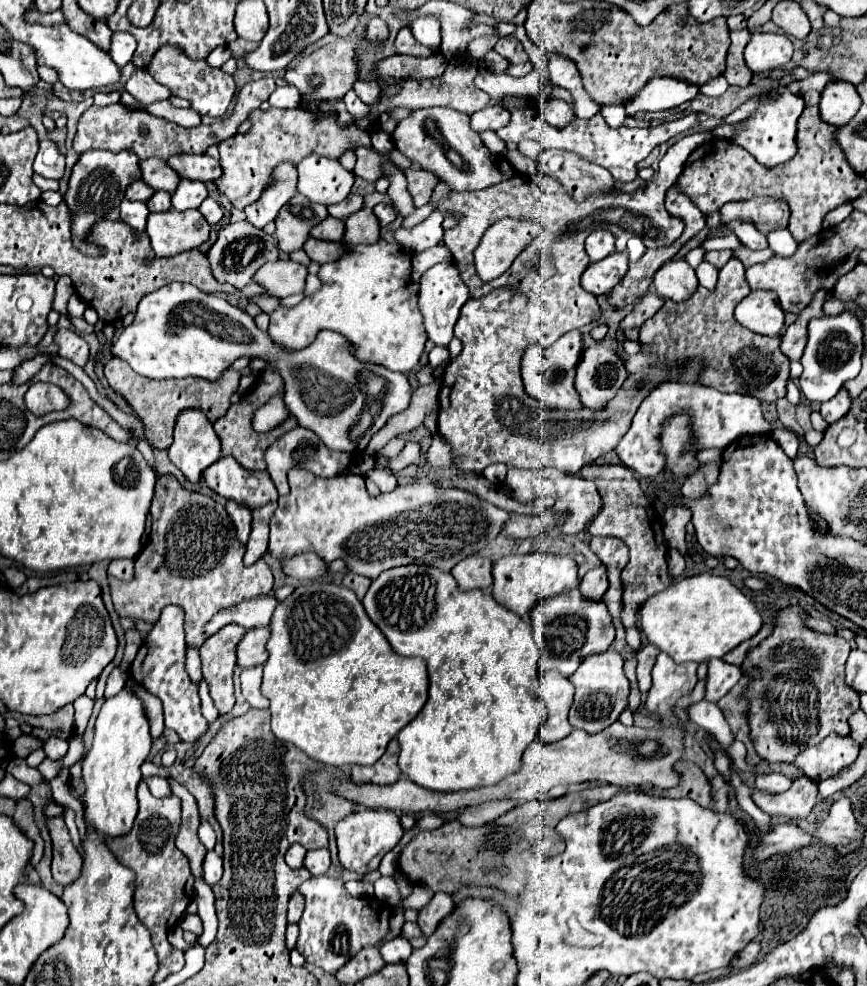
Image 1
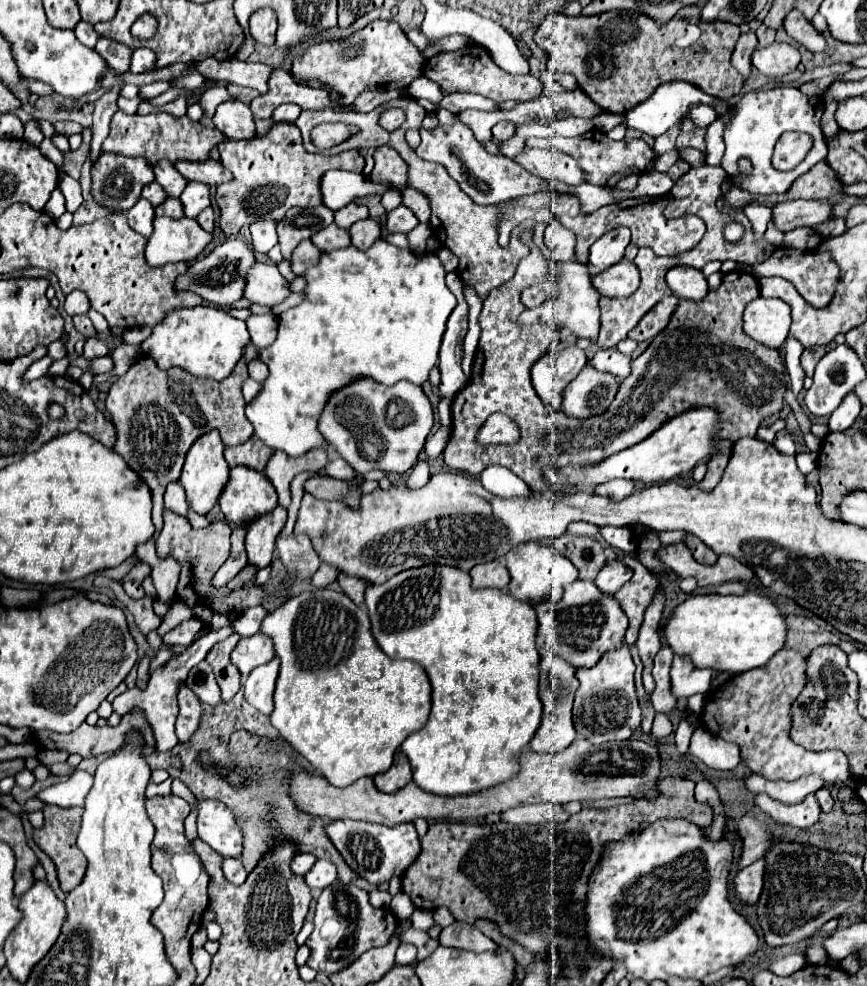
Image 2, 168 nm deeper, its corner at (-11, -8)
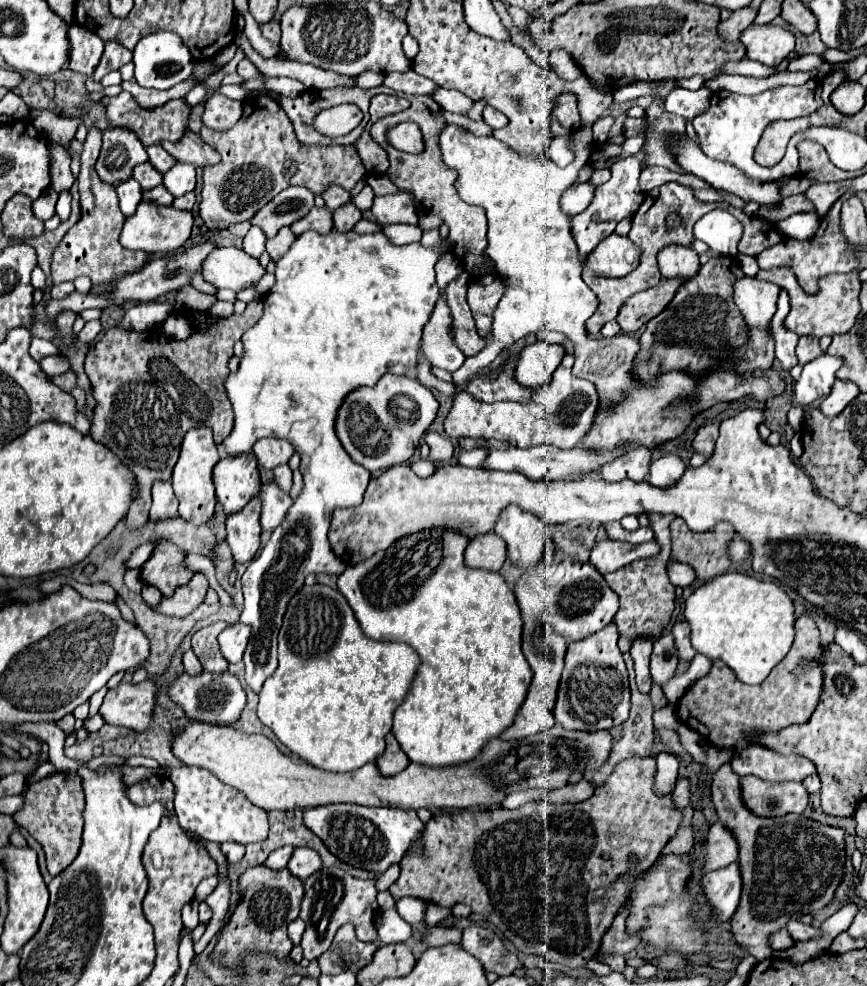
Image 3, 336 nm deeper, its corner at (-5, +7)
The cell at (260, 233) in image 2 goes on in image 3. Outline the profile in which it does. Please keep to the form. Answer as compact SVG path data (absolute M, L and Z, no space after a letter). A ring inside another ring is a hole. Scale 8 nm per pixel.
M250 228L250 232L244 236L244 242L242 242L242 250L248 252L248 256L252 258L260 258L260 254L264 252L264 244L266 244L266 236L260 228Z

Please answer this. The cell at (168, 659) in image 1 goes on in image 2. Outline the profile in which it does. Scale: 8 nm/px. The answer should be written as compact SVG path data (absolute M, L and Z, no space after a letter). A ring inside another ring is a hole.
M180 683L178 705L180 713L176 719L176 735L180 743L186 743L186 739L190 739L190 735L194 735L194 731L198 729L202 717L202 703L200 697L192 689L188 689L186 683Z

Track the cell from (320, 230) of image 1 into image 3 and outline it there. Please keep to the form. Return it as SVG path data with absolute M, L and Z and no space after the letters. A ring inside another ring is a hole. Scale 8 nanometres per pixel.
M312 208L304 218L300 218L298 222L294 222L290 226L290 230L300 236L306 230L316 230L320 234L326 234L332 230L332 214L326 208Z

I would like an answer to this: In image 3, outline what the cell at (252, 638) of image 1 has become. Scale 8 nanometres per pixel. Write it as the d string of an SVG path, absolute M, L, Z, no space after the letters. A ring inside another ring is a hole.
M246 624L228 626L228 628L218 636L220 650L222 650L224 658L226 658L230 664L238 664L238 662L242 660L242 654L244 654L244 650L246 650L248 638L250 638L250 628L248 628Z

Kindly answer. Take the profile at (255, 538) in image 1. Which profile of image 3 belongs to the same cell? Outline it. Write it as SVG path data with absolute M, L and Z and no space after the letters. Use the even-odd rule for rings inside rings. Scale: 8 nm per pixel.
M252 498L240 512L230 514L226 532L234 562L250 562L260 548L260 500Z

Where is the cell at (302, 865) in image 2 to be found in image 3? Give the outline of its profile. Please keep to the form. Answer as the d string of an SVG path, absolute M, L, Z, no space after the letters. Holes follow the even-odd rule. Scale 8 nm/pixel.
M282 846L280 850L274 850L268 858L266 858L266 866L268 868L272 868L272 870L282 870L282 868L286 868L286 864L288 864L288 860L290 860L290 856L292 856L292 846Z

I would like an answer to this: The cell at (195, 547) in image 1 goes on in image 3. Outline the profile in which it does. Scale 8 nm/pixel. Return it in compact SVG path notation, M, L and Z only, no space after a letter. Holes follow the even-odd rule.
M156 480L152 484L152 508L150 508L150 520L158 522L164 518L178 516L176 512L178 500L174 496L174 491L170 481Z

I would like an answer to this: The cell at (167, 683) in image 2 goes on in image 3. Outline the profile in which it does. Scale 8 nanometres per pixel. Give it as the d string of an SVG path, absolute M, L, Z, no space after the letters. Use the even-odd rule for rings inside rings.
M144 680L140 684L120 682L116 688L108 690L98 714L106 724L142 732L152 722L154 700L156 680Z

